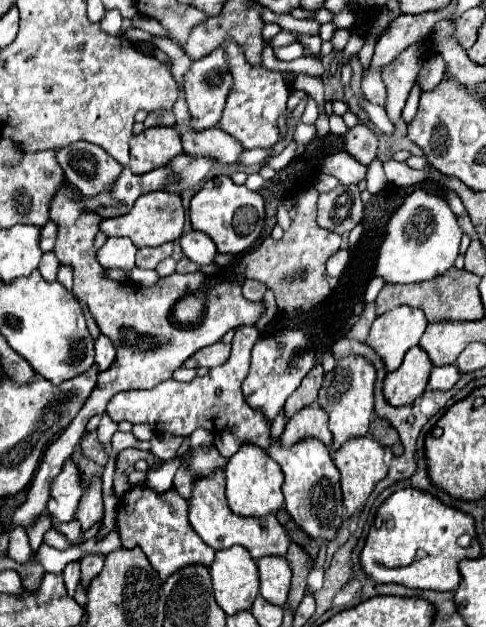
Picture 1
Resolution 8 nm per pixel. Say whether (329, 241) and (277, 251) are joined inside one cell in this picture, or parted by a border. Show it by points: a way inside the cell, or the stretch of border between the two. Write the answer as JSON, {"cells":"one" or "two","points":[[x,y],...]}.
{"cells":"one","points":[[303,246]]}

